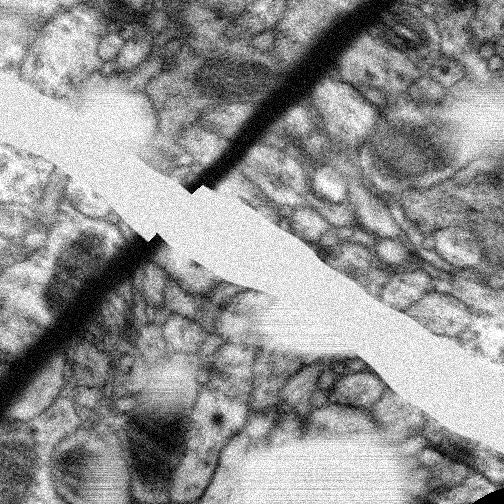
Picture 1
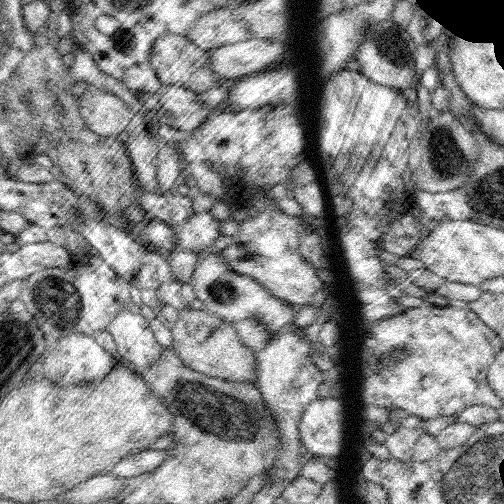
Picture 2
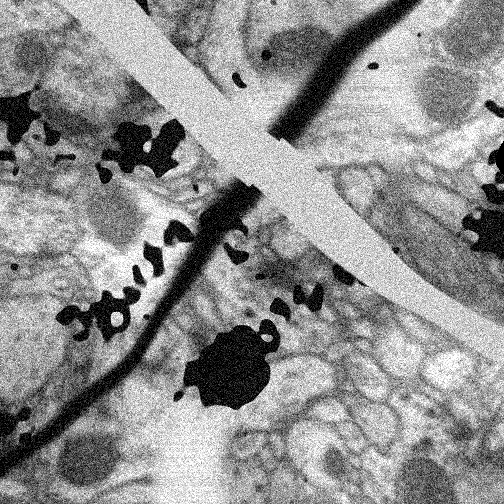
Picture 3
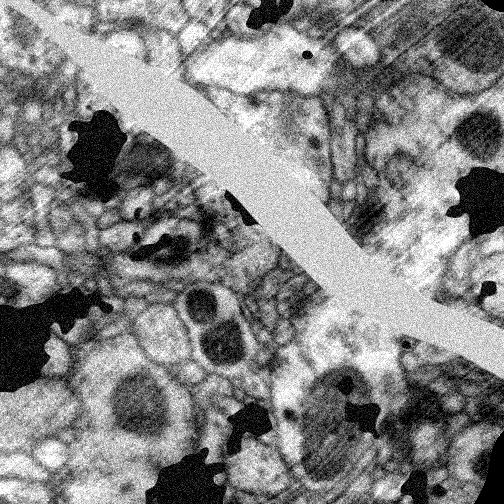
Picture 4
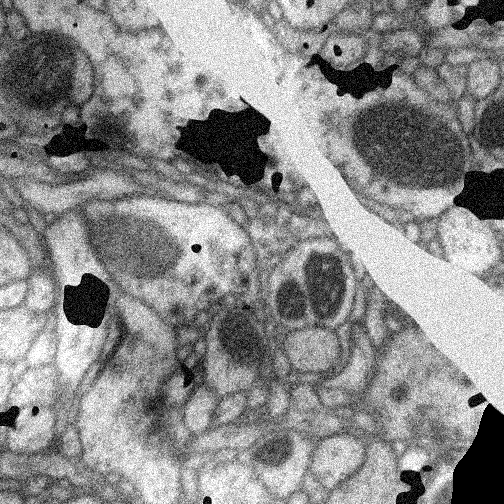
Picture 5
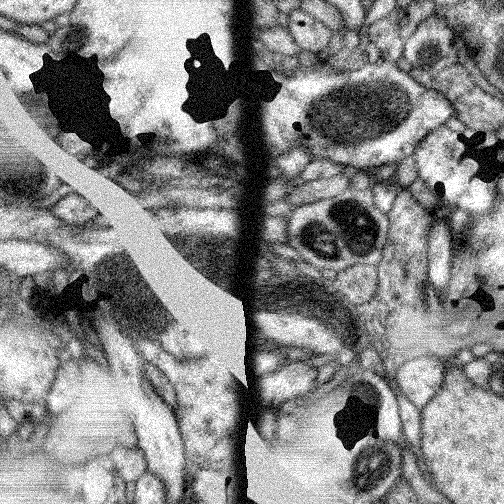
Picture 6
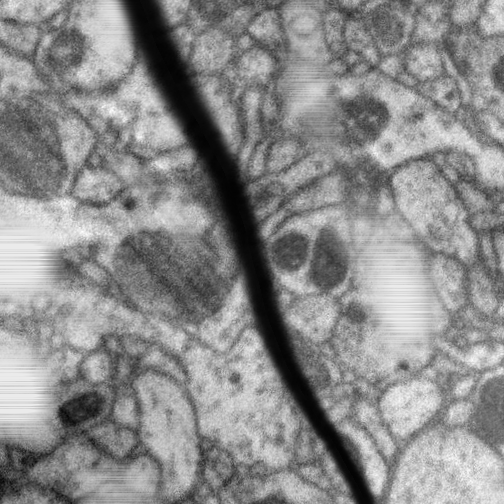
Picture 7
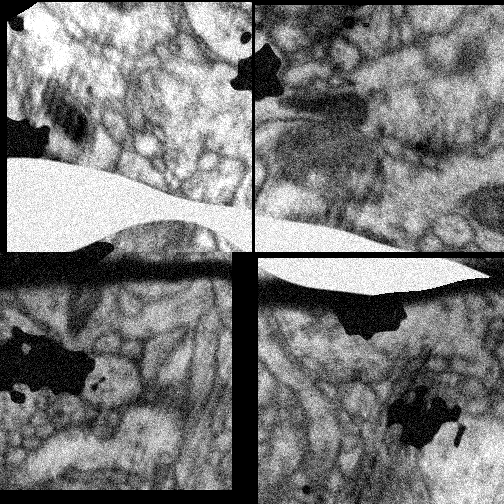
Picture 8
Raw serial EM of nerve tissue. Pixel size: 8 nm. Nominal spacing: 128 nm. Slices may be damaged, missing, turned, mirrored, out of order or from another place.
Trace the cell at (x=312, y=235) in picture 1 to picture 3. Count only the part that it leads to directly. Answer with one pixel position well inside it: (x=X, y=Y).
(x=291, y=236)

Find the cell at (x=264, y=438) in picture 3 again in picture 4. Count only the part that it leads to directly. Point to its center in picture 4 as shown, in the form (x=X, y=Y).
(x=357, y=51)

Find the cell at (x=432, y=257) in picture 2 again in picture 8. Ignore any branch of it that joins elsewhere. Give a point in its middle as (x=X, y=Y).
(x=461, y=471)

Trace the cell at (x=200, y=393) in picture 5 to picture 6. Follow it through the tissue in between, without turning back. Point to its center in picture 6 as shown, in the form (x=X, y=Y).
(x=294, y=380)

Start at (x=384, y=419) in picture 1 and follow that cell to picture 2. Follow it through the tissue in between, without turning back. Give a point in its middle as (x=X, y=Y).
(x=213, y=33)

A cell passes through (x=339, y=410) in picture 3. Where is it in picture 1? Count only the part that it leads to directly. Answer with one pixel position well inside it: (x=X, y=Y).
(x=361, y=387)

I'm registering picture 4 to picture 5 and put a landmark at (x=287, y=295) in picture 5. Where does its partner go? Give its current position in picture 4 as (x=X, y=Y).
(x=208, y=308)

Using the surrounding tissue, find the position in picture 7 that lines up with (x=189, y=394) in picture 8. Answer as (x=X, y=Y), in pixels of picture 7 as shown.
(x=356, y=126)

